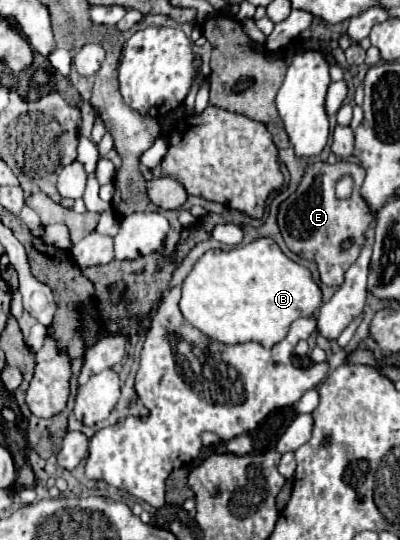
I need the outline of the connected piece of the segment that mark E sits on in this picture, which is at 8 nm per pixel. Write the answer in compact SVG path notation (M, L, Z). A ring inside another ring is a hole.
M338 161L336 165L310 163L296 193L290 195L280 205L280 211L278 211L278 225L280 225L282 237L288 245L288 249L304 259L312 257L312 261L318 265L320 281L328 287L338 287L342 283L340 275L344 275L344 271L360 255L362 243L364 243L364 233L374 219L368 203L360 195L362 181L364 181L364 169L356 163L350 163L350 161ZM344 175L354 179L354 193L350 199L336 197L336 183ZM344 239L354 241L352 249L340 251L340 241L344 241Z

